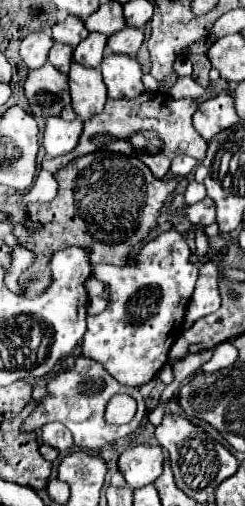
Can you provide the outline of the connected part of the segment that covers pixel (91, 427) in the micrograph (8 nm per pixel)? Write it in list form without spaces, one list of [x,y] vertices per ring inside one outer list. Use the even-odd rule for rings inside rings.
[[[79,355],[75,359],[73,369],[59,373],[57,377],[53,377],[47,383],[47,395],[37,401],[35,411],[23,421],[21,431],[23,433],[37,433],[41,429],[41,441],[45,445],[61,451],[61,453],[69,451],[73,447],[73,439],[75,439],[75,445],[79,449],[99,451],[103,445],[113,443],[115,439],[121,439],[125,435],[131,435],[139,427],[143,415],[145,415],[145,401],[143,401],[141,391],[137,387],[125,387],[125,385],[117,383],[103,369],[101,363],[97,363],[95,359],[87,359],[87,357]],[[119,393],[127,393],[137,401],[137,413],[135,413],[133,421],[127,423],[127,425],[107,425],[105,419],[103,419],[105,405],[113,395],[119,395]],[[61,423],[65,423],[69,429]],[[71,433],[73,433],[73,437],[71,437]]]

